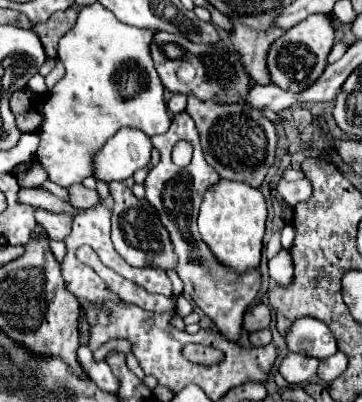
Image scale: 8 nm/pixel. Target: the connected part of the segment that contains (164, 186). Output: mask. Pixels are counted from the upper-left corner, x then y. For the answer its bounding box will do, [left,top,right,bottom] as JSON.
[143,113,261,343]

